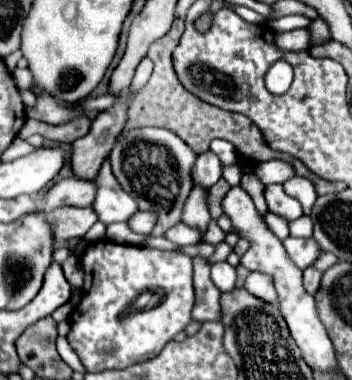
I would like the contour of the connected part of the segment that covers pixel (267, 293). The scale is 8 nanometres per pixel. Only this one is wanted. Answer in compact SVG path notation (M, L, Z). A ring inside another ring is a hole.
M249 273L247 281L245 281L245 289L265 301L265 303L275 303L277 301L277 295L275 295L275 285L273 285L273 279L265 273Z

